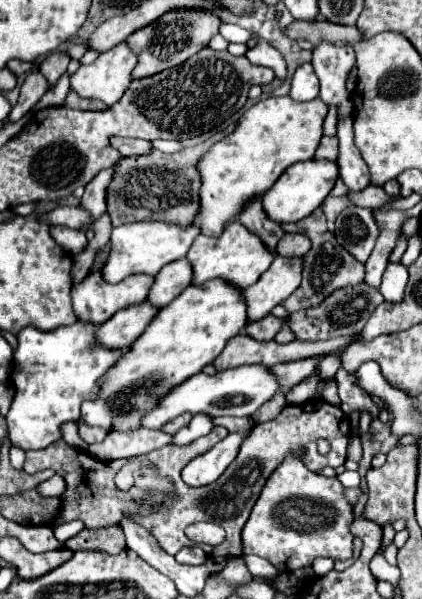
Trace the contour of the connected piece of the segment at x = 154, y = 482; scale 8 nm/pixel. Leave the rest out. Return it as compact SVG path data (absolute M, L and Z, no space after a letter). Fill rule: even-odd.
M306 401L302 405L286 405L282 413L266 423L258 423L250 435L242 441L238 457L228 465L228 469L222 473L218 481L206 487L188 487L180 471L182 467L194 459L196 455L206 453L210 447L214 447L220 439L226 437L224 427L214 427L208 435L184 445L166 445L160 449L154 449L144 455L154 467L144 467L142 475L136 475L134 485L128 491L120 491L114 485L114 475L122 467L122 459L116 461L100 461L82 449L70 447L66 441L56 441L46 449L28 451L24 471L26 473L38 473L44 469L54 469L58 475L66 481L66 491L60 497L58 513L54 515L52 529L80 519L86 529L98 529L108 525L118 525L122 519L132 519L138 525L152 531L152 535L158 539L160 547L168 555L176 555L180 549L190 547L190 539L184 535L184 529L190 523L198 521L212 521L218 523L226 531L226 541L218 547L208 547L208 555L224 555L224 557L240 557L242 555L242 529L250 517L250 511L268 479L268 475L280 465L286 453L306 447L306 467L310 471L322 471L324 467L340 467L346 461L346 447L350 441L350 421L348 415L328 401ZM324 437L330 441L332 449L328 455L320 455L316 451L316 439ZM170 493L176 495L176 499L168 499Z

